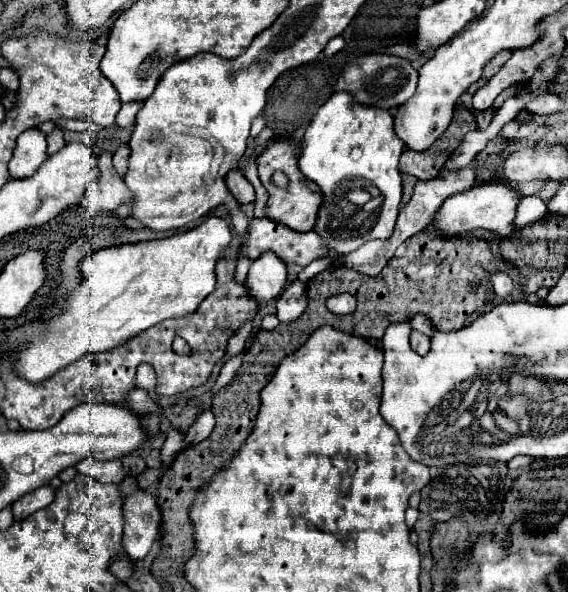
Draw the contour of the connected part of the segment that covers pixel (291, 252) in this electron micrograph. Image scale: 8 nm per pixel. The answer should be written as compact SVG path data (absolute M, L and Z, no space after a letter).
M268 217L252 219L248 229L248 243L244 245L244 255L254 261L266 251L278 255L278 259L282 259L286 265L296 263L300 267L306 267L314 259L322 257L324 245L322 237L314 231L290 231L288 227L282 227Z

